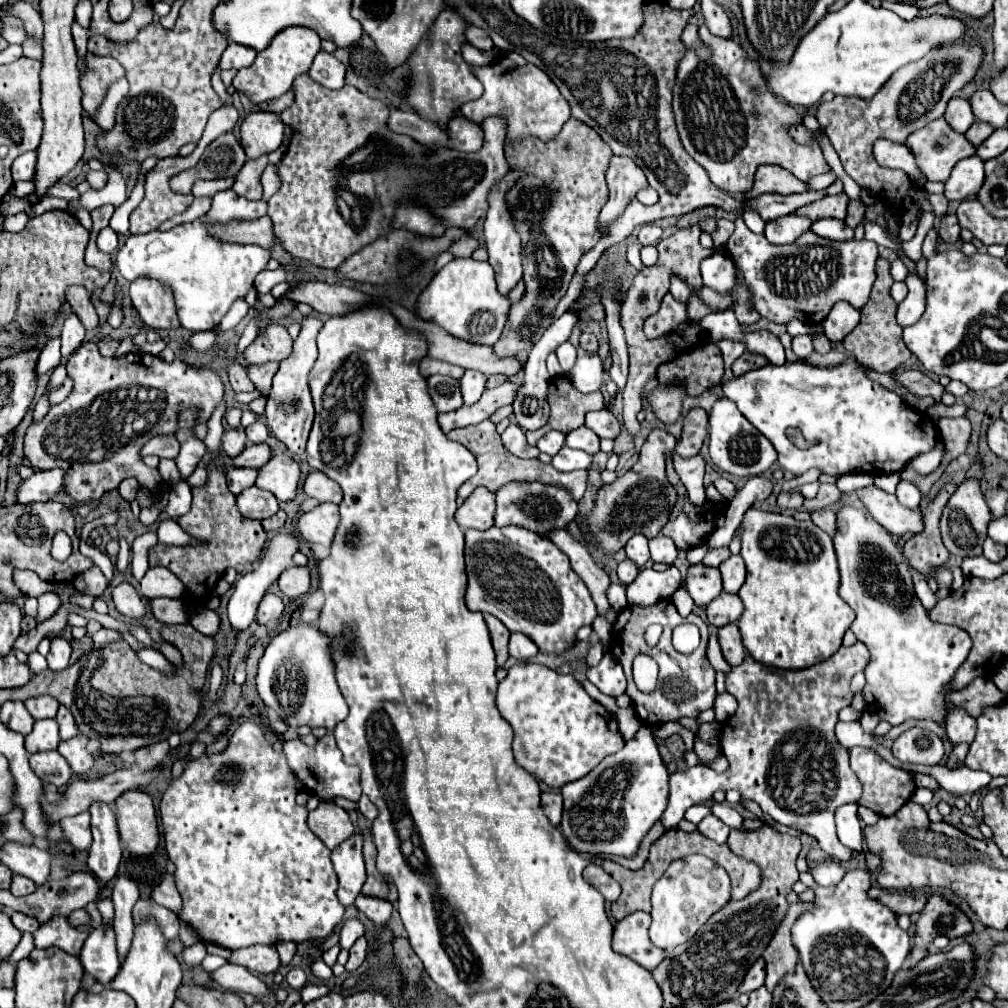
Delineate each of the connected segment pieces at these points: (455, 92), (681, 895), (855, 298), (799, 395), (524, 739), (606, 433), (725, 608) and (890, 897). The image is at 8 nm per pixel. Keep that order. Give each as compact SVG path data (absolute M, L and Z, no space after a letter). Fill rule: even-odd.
M446 9L436 19L434 27L430 29L430 35L422 39L422 43L410 57L412 85L408 91L408 103L420 113L420 117L438 121L440 125L448 121L450 113L460 107L460 103L478 99L482 95L482 83L472 75L460 53L460 45L466 41L464 27L466 21L452 9Z
M688 855L672 861L652 891L652 943L668 949L692 939L692 935L730 901L730 889L732 881L726 869L704 855Z
M736 217L736 231L724 251L750 293L750 307L774 323L788 323L792 317L802 317L808 325L816 325L836 301L848 301L856 309L862 309L876 279L878 245L866 239L832 243L806 231L792 245L770 245L764 235L748 231L744 221Z
M854 357L844 361L834 369L806 365L802 361L784 363L780 367L768 365L736 377L732 381L722 381L724 395L732 399L740 413L774 445L778 451L778 465L792 475L802 475L810 469L820 469L826 475L846 475L846 473L870 473L870 475L884 475L884 473L900 473L914 457L932 451L940 441L938 427L932 421L910 407L904 399L896 393L884 389L880 383L870 381L860 369ZM788 429L798 429L802 433L802 445L790 439Z
M518 663L510 667L506 679L498 683L496 697L498 697L496 705L500 709L500 715L514 729L512 749L516 763L524 767L528 773L532 773L538 781L544 781L554 789L560 789L570 781L578 781L586 777L604 757L624 747L624 739L618 731L616 715L604 709L600 703L596 703L572 675L562 675L536 663Z
M600 409L600 411L590 411L586 415L586 427L592 429L598 437L608 437L616 439L620 433L620 423L618 419L610 413L610 409Z
M722 593L718 599L714 599L708 607L706 607L706 615L708 621L716 627L724 627L728 623L738 621L738 617L742 615L742 601L738 595L732 593Z
M872 887L868 893L872 899L878 903L886 905L892 913L902 915L902 913L920 913L926 903L926 895L906 895L906 893L894 893L894 891L884 891L880 887Z

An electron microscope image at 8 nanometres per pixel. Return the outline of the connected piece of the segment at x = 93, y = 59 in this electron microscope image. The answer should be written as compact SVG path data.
M86 55L86 71L80 77L82 87L82 107L94 117L100 103L104 101L108 87L124 77L124 67L112 57Z

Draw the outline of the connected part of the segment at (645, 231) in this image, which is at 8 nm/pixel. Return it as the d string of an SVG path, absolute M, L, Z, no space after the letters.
M654 223L644 225L644 227L640 227L640 231L638 231L638 241L640 241L642 245L656 245L656 243L660 241L660 237L662 237L662 227L658 227L658 225L654 225Z

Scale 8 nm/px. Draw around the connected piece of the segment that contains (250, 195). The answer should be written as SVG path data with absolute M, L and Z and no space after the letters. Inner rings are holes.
M262 155L258 159L248 159L242 167L242 171L236 175L236 181L232 185L232 191L236 195L244 195L246 199L260 199L262 197L262 171L268 165L268 155Z

